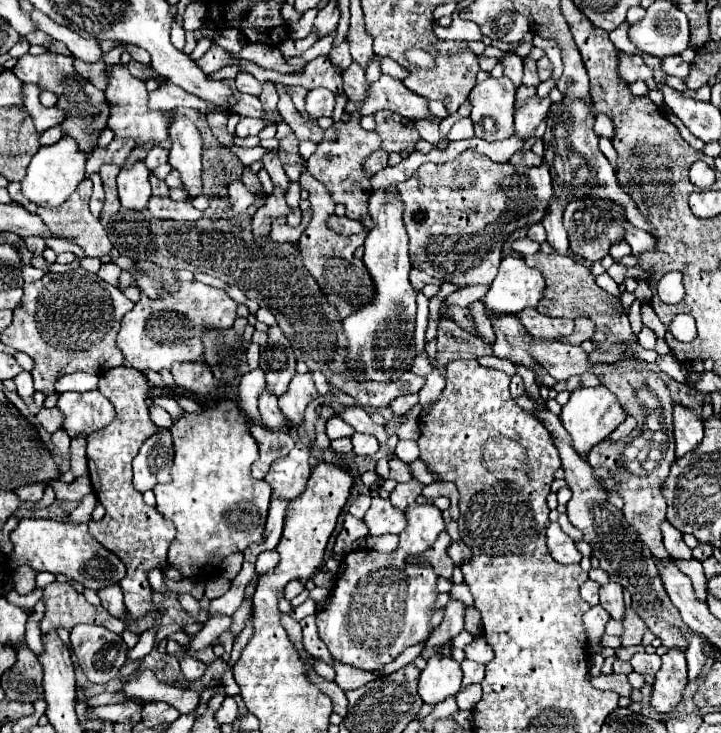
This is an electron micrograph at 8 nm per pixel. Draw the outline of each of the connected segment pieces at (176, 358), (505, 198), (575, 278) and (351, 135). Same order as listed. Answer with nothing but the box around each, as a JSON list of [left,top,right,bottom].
[[117,281,237,371],[397,149,553,287],[523,251,639,359],[309,113,381,227]]

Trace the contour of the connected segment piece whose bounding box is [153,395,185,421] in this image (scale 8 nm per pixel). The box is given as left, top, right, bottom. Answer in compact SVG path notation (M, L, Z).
M153 397L153 403L155 405L159 405L159 407L163 407L169 415L171 415L171 419L173 421L177 421L177 419L181 419L183 415L185 415L185 411L183 411L183 407L173 399L173 397Z

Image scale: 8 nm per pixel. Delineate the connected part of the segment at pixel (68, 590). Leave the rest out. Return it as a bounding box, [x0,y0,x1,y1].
[39,583,125,635]

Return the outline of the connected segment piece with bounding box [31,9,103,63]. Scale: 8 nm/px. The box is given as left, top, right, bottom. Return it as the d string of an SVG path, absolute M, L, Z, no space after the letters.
M37 9L31 13L31 19L41 27L41 31L45 31L47 35L51 35L57 41L63 41L67 45L67 49L73 53L73 57L77 57L81 61L91 61L91 63L103 61L101 59L103 53L101 53L97 39L83 39L79 33L53 23L45 13L41 13Z

